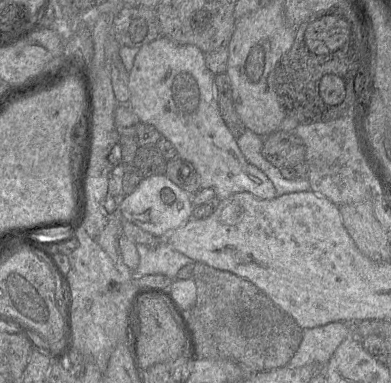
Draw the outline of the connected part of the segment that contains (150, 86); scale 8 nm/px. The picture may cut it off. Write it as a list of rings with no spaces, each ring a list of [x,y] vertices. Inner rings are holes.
[[[159,36],[136,54],[128,73],[128,105],[140,122],[154,126],[172,143],[179,158],[192,164],[200,178],[200,188],[212,188],[217,200],[239,192],[249,192],[260,199],[277,197],[273,183],[247,162],[226,126],[218,106],[214,77],[198,47],[177,45]]]

